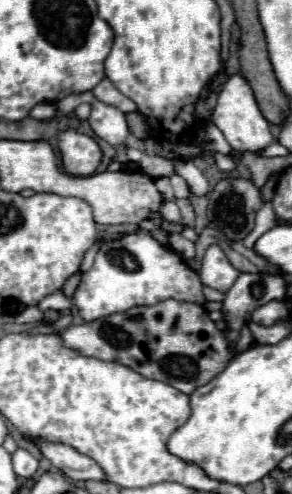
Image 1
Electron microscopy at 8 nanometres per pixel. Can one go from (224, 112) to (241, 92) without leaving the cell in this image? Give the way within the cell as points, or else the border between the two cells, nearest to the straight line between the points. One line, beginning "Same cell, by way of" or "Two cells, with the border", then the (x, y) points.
Same cell, by way of (232, 101)

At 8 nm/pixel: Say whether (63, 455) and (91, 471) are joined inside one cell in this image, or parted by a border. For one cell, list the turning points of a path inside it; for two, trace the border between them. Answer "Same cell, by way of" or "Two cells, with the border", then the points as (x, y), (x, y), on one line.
Same cell, by way of (72, 473)

